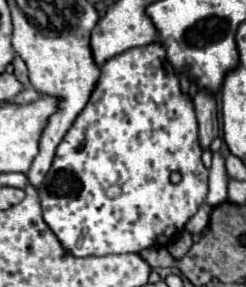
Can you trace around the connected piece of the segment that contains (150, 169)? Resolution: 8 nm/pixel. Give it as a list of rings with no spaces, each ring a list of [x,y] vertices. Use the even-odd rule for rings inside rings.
[[[152,42],[148,46],[130,48],[122,54],[118,54],[118,56],[110,58],[100,68],[100,78],[96,82],[96,88],[92,90],[92,96],[90,96],[86,108],[78,114],[72,128],[66,132],[64,140],[56,148],[52,168],[46,174],[44,184],[38,188],[40,202],[42,202],[42,212],[44,212],[44,222],[56,234],[56,238],[60,240],[64,250],[70,252],[72,256],[108,256],[108,254],[140,252],[140,250],[146,250],[146,248],[152,248],[152,246],[166,246],[176,236],[176,232],[184,230],[186,222],[196,214],[198,206],[206,200],[208,170],[202,164],[200,154],[202,154],[202,148],[200,148],[200,142],[198,142],[198,120],[196,120],[194,104],[192,104],[190,94],[182,92],[176,70],[166,62],[166,46],[160,44],[160,42]],[[172,172],[180,172],[182,180],[178,184],[170,184],[170,174]]]

